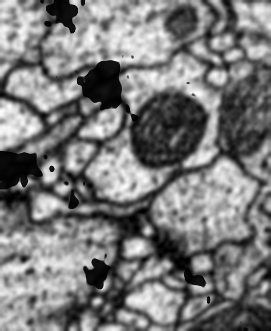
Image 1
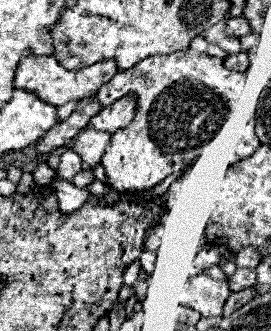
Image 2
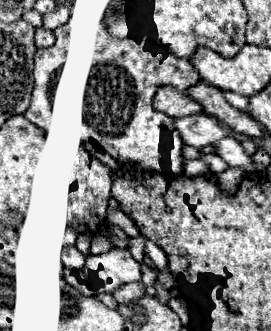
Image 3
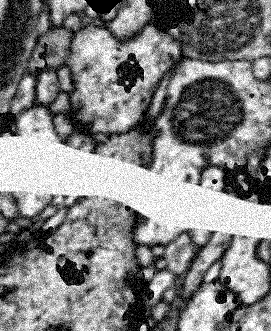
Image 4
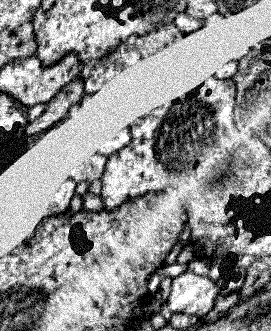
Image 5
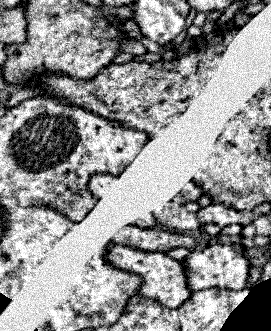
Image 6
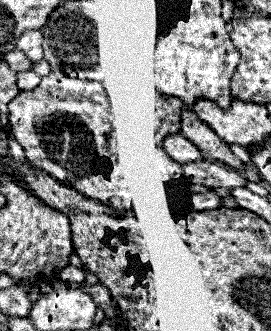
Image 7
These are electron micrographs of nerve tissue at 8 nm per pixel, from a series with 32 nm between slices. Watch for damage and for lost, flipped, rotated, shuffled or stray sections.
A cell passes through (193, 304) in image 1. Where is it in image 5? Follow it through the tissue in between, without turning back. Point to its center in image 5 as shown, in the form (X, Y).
(223, 304)

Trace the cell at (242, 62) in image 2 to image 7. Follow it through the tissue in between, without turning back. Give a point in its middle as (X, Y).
(25, 81)

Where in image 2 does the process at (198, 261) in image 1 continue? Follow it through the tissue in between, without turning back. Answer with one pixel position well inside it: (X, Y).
(247, 257)

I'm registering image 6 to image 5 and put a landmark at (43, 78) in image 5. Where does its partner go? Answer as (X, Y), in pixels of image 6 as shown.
(145, 272)

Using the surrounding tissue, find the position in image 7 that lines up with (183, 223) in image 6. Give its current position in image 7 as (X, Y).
(220, 173)

